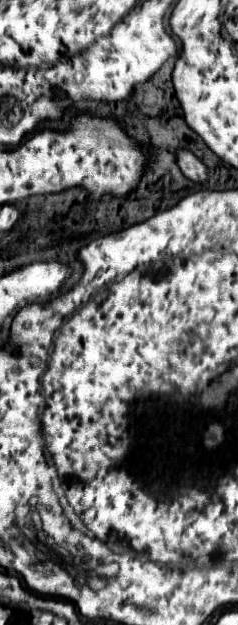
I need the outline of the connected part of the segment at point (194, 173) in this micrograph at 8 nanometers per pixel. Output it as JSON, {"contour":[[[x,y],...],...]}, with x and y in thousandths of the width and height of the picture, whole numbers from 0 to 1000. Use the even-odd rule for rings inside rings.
{"contour":[[[794,240],[744,246],[744,262],[752,262],[761,275],[769,275],[794,288],[836,291],[836,294],[861,294],[861,291],[878,288],[878,282],[870,282],[870,266],[861,266],[828,250],[811,250]]]}

